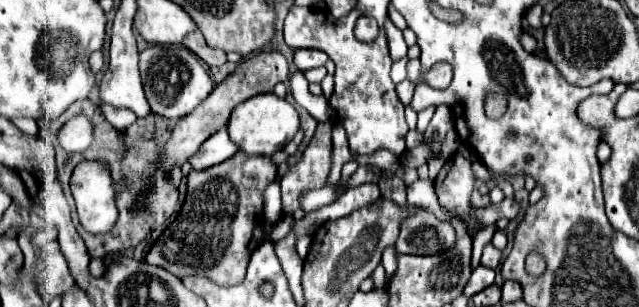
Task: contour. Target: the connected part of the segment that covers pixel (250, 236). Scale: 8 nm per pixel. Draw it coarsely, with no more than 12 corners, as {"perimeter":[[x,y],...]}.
{"perimeter":[[269,156],[187,176],[145,262],[241,284],[265,240]]}

